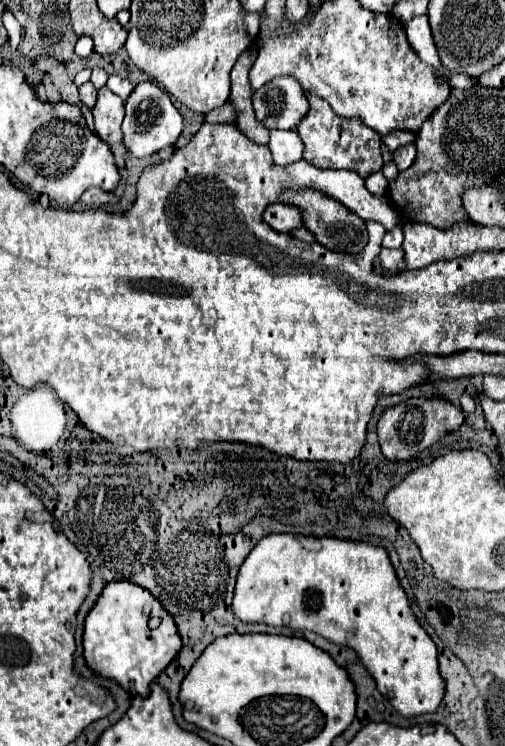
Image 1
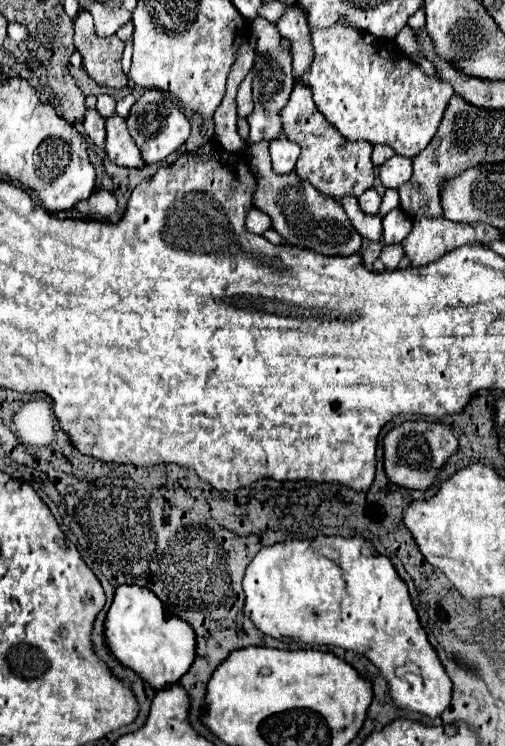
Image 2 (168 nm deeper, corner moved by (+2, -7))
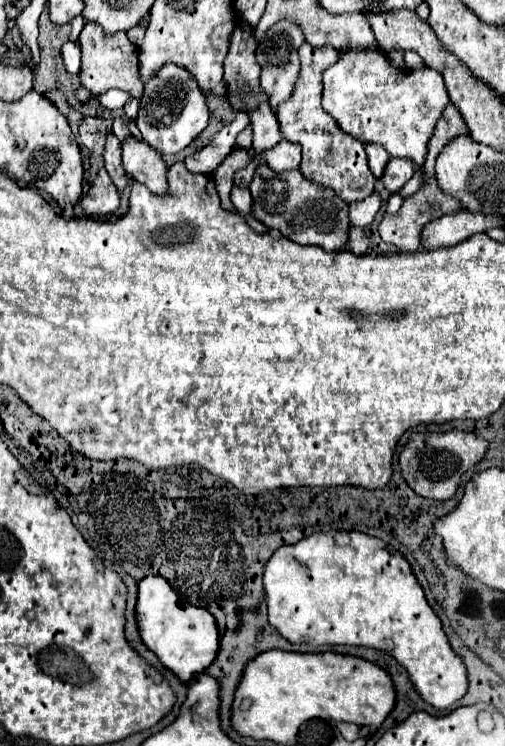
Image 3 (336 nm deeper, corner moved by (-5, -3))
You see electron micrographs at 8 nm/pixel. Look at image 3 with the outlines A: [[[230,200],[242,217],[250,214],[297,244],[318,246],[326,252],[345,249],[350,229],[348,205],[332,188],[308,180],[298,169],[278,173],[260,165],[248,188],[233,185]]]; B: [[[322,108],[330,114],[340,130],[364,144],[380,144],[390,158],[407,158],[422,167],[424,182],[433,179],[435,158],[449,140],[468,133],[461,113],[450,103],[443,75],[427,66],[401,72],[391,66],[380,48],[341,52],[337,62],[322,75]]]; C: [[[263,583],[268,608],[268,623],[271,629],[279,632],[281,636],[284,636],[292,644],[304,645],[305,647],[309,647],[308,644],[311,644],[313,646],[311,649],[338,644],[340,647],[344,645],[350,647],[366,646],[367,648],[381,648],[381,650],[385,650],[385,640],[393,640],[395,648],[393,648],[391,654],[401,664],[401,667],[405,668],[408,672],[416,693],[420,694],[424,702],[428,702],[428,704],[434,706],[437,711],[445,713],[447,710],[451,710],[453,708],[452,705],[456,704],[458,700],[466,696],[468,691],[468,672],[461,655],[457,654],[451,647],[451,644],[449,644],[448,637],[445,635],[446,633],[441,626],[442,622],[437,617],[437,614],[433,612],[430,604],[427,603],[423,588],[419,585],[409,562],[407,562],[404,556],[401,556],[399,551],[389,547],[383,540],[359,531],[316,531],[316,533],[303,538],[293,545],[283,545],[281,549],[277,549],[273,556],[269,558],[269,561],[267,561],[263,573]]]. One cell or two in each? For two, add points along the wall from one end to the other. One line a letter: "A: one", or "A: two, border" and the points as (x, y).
A: two, border (248, 186), (251, 199), (251, 214)
B: two, border (449, 103), (444, 107), (434, 124), (428, 140), (427, 154), (422, 166)
C: one

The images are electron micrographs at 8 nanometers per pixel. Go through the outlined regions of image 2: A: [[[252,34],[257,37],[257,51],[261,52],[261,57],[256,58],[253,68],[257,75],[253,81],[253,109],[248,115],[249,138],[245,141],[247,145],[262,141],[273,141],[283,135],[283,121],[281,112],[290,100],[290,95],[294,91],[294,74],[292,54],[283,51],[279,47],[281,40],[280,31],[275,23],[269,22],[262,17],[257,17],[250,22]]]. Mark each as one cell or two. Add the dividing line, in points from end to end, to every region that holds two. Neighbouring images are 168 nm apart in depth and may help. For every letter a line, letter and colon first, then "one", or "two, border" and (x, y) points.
A: one

